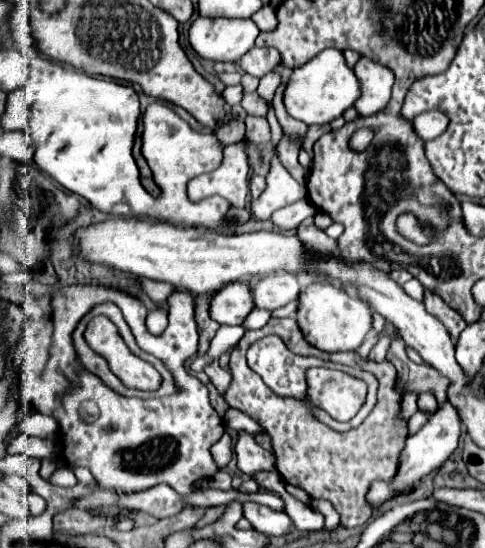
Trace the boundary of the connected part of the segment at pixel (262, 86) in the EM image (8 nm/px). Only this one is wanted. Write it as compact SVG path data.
M270 72L260 79L257 88L258 94L272 105L276 89L281 84L281 75L277 72Z

